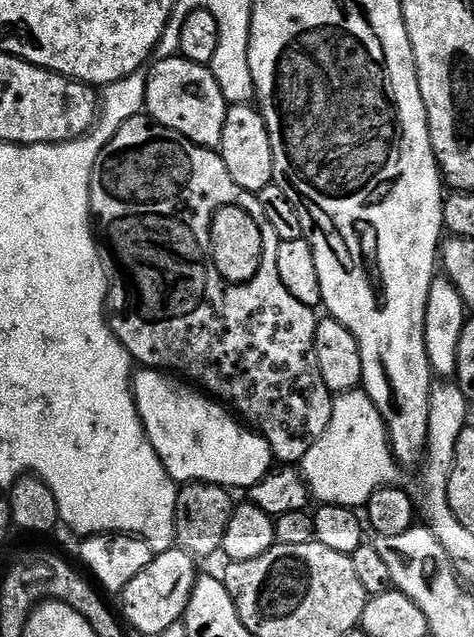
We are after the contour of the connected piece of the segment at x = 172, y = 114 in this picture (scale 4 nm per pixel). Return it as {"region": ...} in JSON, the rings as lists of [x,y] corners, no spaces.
{"region":[[[181,54],[157,62],[159,64],[148,72],[150,81],[145,111],[150,119],[168,130],[176,130],[176,134],[184,134],[184,138],[196,142],[201,148],[221,149],[228,105],[209,67],[185,60]]]}

